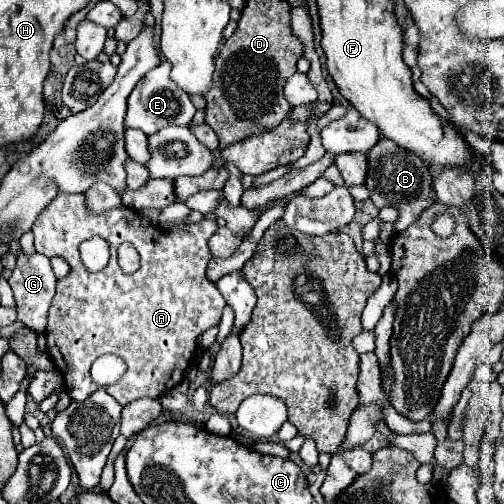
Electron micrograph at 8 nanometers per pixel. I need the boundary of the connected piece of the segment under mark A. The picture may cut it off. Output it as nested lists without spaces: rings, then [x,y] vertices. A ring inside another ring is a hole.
[[[59,194],[41,212],[33,226],[37,252],[41,252],[47,258],[61,256],[71,266],[67,278],[57,280],[57,292],[53,296],[47,316],[45,338],[47,348],[55,346],[61,352],[61,358],[65,362],[65,366],[61,368],[65,392],[73,402],[83,402],[97,390],[97,384],[91,382],[89,370],[95,358],[103,354],[117,354],[127,364],[127,372],[123,374],[123,378],[117,384],[107,386],[107,394],[111,394],[121,406],[143,396],[159,398],[165,390],[175,388],[183,380],[183,374],[195,356],[197,338],[207,328],[219,324],[221,310],[225,308],[225,300],[217,292],[217,286],[205,276],[207,262],[211,260],[207,238],[211,238],[215,230],[215,220],[201,220],[185,228],[185,232],[161,232],[157,226],[149,228],[141,224],[141,216],[137,216],[137,212],[129,210],[127,206],[119,210],[113,208],[109,212],[93,214],[85,206],[85,194]],[[91,236],[101,236],[111,246],[111,260],[107,268],[101,272],[87,272],[79,258],[79,244]],[[123,242],[133,242],[141,256],[141,268],[135,274],[123,274],[123,270],[117,264],[117,248]]]

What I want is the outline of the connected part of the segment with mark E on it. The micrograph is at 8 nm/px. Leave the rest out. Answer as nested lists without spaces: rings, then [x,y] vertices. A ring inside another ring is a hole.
[[[163,62],[157,68],[153,68],[153,72],[147,72],[143,76],[143,80],[139,80],[129,96],[129,108],[127,108],[127,116],[125,116],[125,126],[127,128],[137,128],[141,132],[145,132],[147,136],[153,132],[159,132],[165,126],[187,126],[193,116],[195,116],[195,106],[189,100],[187,92],[177,88],[177,84],[173,84],[173,80],[169,78],[171,72],[171,64]]]

